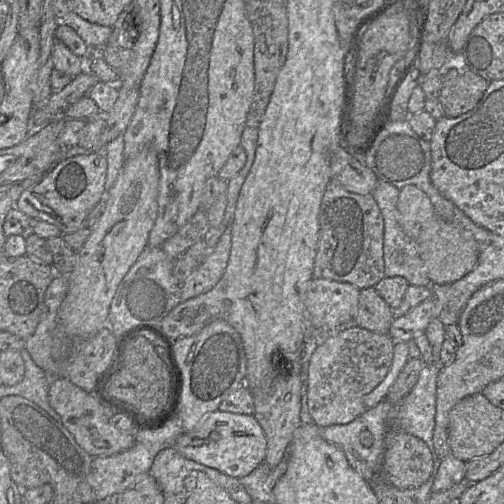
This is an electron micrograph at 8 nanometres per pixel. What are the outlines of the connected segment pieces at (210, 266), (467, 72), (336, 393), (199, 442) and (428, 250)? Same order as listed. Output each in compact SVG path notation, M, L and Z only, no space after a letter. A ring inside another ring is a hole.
M231 227L222 234L199 267L182 284L181 302L211 290L226 269L232 244Z
M467 65L445 71L438 97L445 116L455 118L474 109L488 84L486 79L472 72Z
M351 325L335 333L323 335L312 354L308 367L308 409L318 427L347 424L367 409L363 397L374 390L386 377L394 357L395 341L389 334L379 334L358 325Z
M217 410L204 415L193 431L180 435L173 447L189 460L240 479L265 462L267 440L254 415Z
M407 185L400 189L397 208L398 221L404 233L415 243L432 284L452 283L474 269L479 255L474 237L462 228L441 219L429 197L419 187Z

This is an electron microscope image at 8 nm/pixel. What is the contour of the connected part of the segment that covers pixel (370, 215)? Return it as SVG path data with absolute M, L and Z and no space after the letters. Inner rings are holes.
M331 179L323 195L319 224L314 278L350 283L361 290L375 287L386 277L383 252L384 219L372 194L350 192L338 181Z

